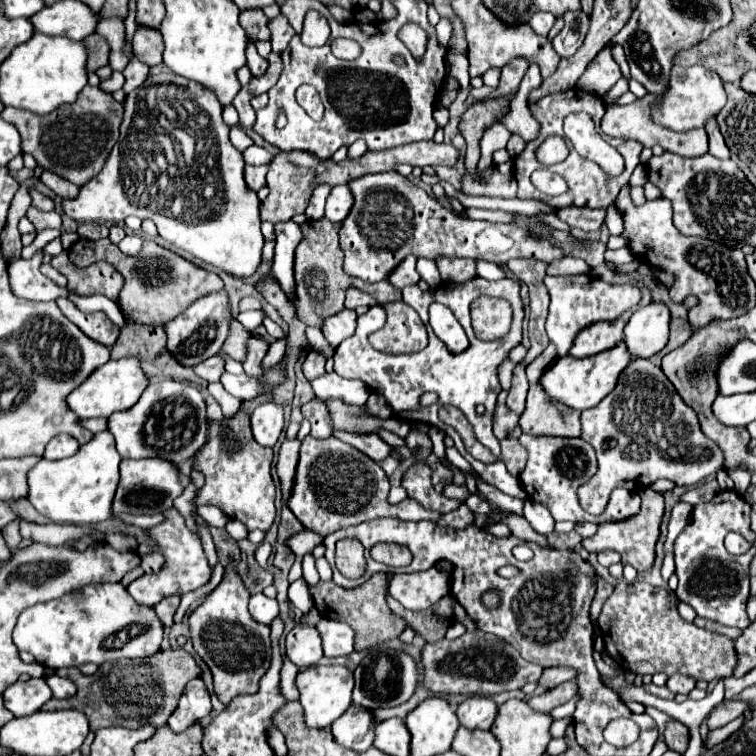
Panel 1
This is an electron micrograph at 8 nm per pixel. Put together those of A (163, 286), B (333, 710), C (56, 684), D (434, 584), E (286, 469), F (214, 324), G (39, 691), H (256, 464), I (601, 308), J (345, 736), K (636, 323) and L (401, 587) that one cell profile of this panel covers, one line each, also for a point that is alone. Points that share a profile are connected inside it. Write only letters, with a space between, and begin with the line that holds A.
A
B
C
D L
E
F
G
H
I
J
K

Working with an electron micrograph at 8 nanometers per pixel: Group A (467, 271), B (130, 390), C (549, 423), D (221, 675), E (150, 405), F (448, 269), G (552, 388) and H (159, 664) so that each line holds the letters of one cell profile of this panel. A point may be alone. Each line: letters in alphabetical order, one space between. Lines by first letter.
A F
B
C
D
E
G
H

